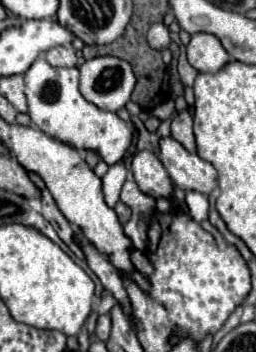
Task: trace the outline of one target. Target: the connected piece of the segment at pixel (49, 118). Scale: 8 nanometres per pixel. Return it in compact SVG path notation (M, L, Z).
M39 57L25 73L25 95L29 105L29 117L33 125L45 135L63 143L73 143L75 149L91 149L99 153L107 165L123 159L133 141L133 127L129 121L121 121L111 111L101 111L97 105L85 101L79 93L79 69L59 69Z

